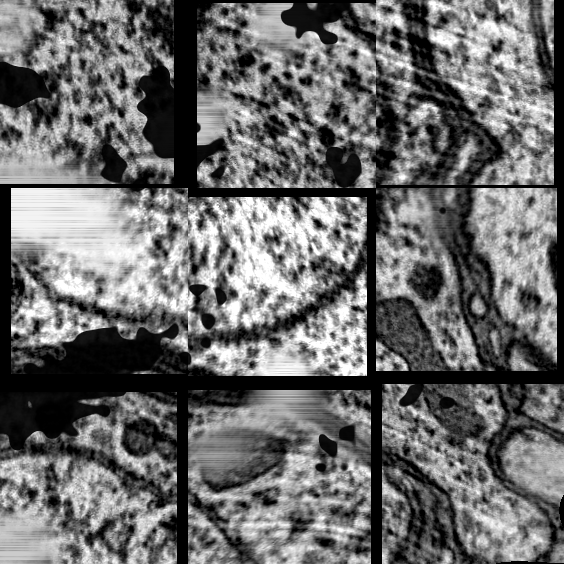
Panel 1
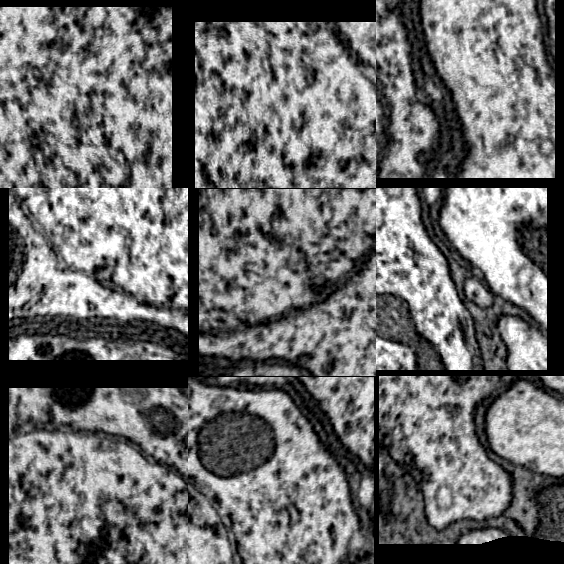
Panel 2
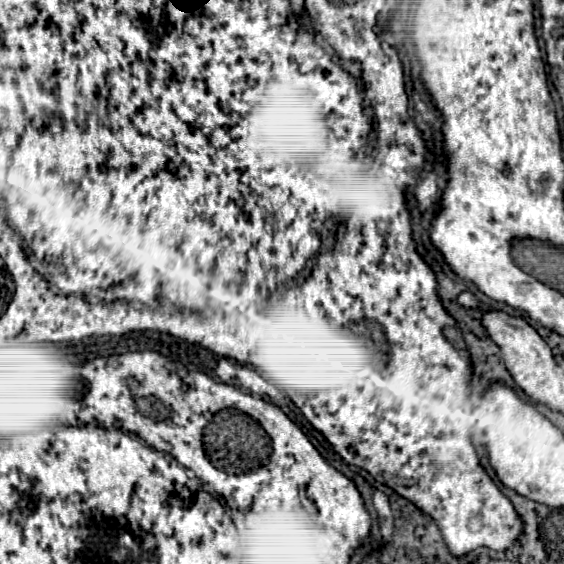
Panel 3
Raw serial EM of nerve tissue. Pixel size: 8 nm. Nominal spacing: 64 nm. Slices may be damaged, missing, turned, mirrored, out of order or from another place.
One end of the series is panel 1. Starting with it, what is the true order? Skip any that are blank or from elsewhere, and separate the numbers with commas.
1, 2, 3

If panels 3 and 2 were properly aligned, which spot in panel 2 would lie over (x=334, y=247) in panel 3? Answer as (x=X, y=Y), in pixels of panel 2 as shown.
(x=374, y=248)

